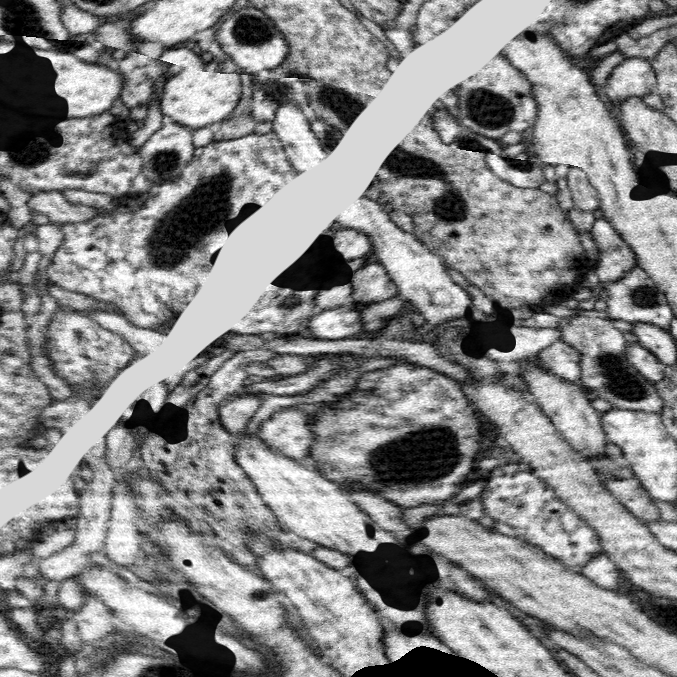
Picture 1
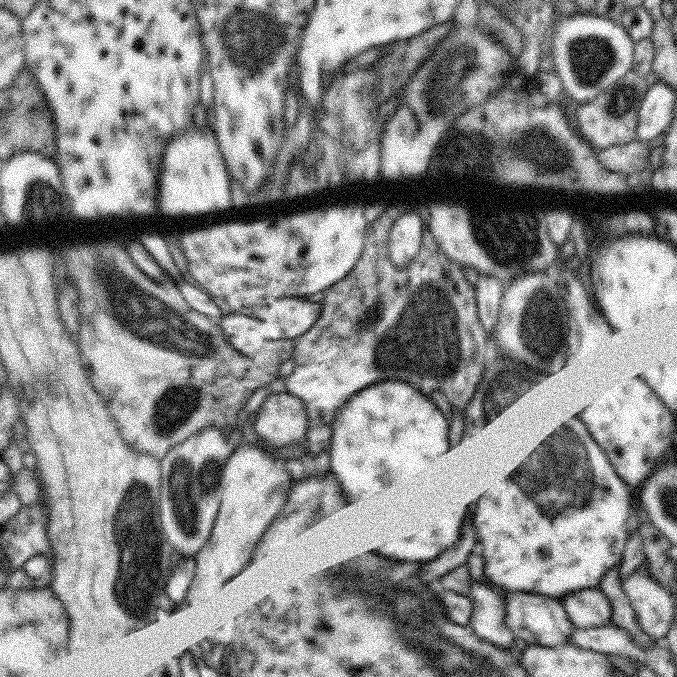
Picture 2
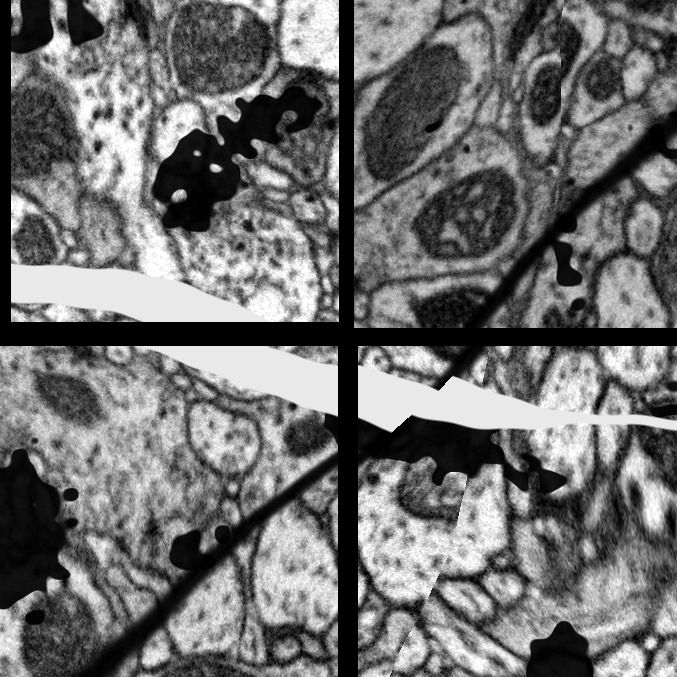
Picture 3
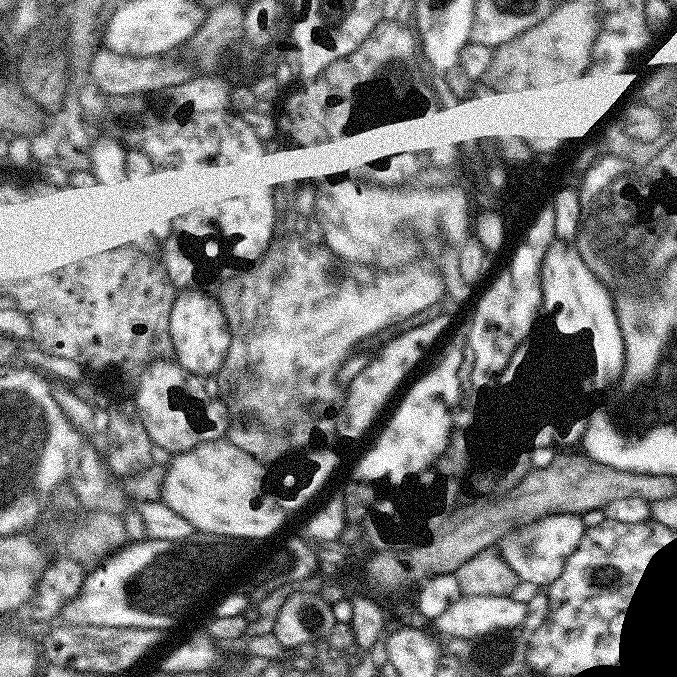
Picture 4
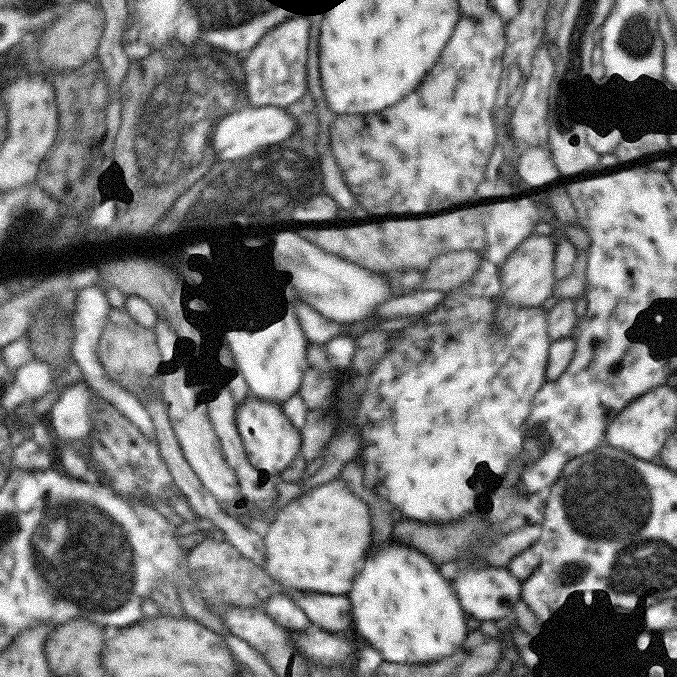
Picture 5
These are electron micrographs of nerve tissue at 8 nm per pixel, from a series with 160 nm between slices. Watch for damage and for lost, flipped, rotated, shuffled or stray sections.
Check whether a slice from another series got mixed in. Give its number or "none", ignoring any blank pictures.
1

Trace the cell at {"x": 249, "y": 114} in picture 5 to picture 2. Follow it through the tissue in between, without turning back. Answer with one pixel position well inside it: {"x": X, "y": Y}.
{"x": 198, "y": 200}

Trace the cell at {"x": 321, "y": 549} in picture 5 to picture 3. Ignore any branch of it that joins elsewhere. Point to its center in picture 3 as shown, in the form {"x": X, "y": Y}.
{"x": 206, "y": 607}

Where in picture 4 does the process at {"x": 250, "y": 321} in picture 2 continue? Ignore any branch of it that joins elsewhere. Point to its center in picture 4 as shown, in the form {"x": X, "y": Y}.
{"x": 201, "y": 340}

